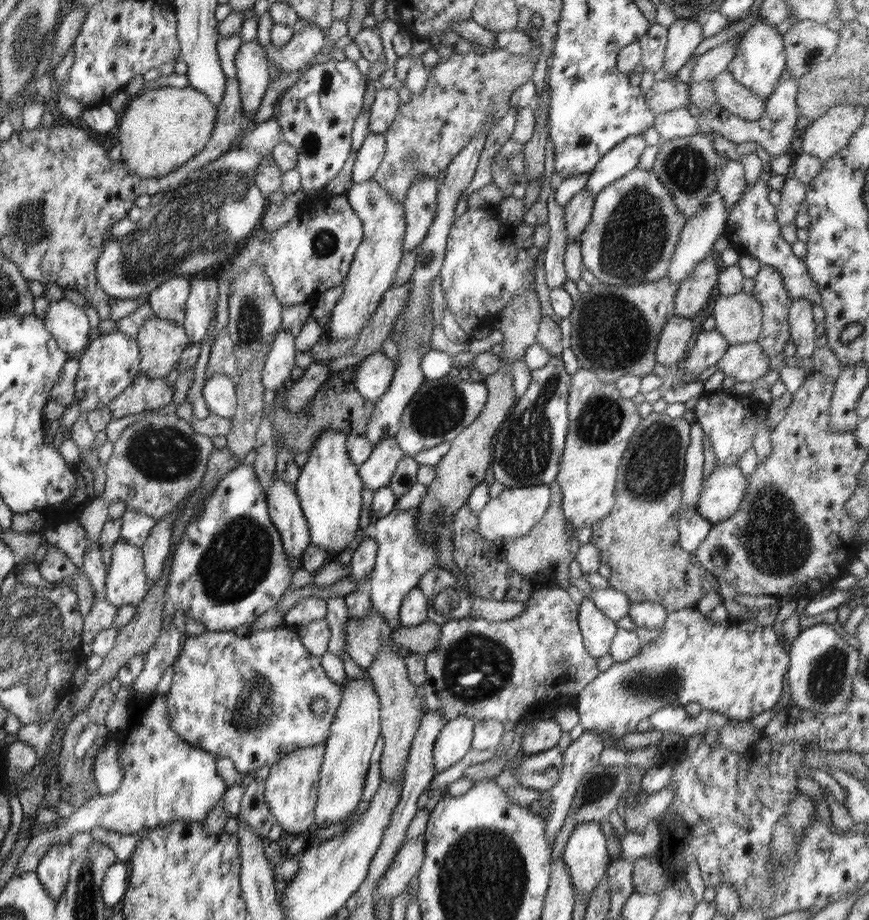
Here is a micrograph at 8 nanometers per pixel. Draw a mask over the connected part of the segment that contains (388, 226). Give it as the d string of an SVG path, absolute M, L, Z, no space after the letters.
M374 180L352 183L345 194L352 211L363 224L363 239L353 256L345 276L344 293L334 306L330 320L330 335L334 340L354 339L379 307L383 294L393 285L396 271L405 253L406 219L400 202Z

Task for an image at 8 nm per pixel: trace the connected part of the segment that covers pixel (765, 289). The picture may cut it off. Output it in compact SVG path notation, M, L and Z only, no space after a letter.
M762 265L754 277L752 296L763 310L763 327L756 341L770 359L780 356L791 339L788 317L793 300L776 268Z

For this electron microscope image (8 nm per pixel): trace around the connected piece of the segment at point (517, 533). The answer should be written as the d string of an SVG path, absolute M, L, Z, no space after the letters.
M548 485L505 488L501 495L490 499L480 511L477 521L477 532L482 538L495 543L498 540L516 540L532 531L537 522L544 516L551 499Z

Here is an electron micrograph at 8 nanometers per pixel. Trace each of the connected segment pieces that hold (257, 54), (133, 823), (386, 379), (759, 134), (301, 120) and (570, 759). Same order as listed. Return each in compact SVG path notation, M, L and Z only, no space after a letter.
M258 39L241 42L235 60L236 76L239 80L243 113L249 119L254 118L272 80L266 59L266 52Z
M156 690L142 698L132 694L129 700L126 736L117 744L123 770L118 790L86 801L80 809L63 818L58 826L31 838L16 861L14 877L23 872L35 872L46 852L55 844L69 843L75 832L104 828L108 832L136 834L172 821L200 823L223 798L229 786L216 771L217 755L186 742L171 727L167 696Z
M382 350L370 353L358 364L353 383L364 400L376 403L382 398L392 382L395 365Z
M785 71L778 79L776 88L773 88L770 96L765 100L765 115L760 120L752 122L738 118L738 115L728 112L721 104L716 103L704 108L702 115L697 118L699 133L708 136L708 132L712 130L736 144L756 142L772 157L784 153L795 153L798 144L795 134L799 110L796 106L797 92L797 80Z
M348 59L338 62L316 64L303 73L295 84L286 89L279 97L274 118L280 123L284 141L297 151L297 165L301 176L301 185L306 194L325 189L328 182L338 176L342 165L351 154L352 131L354 121L362 110L366 83L360 74L356 62Z
M584 731L563 752L563 769L558 782L549 790L550 803L546 804L549 807L549 815L545 820L545 833L550 844L554 842L556 834L562 828L562 824L564 824L564 820L566 820L566 816L568 816L568 812L571 810L573 798L582 779L599 763L600 755L605 749L604 742L605 739L599 734L592 731Z

